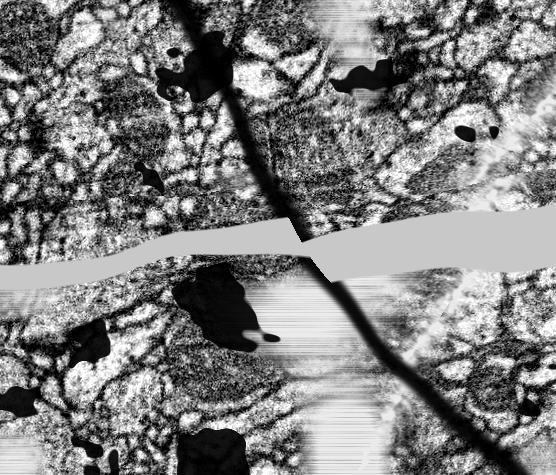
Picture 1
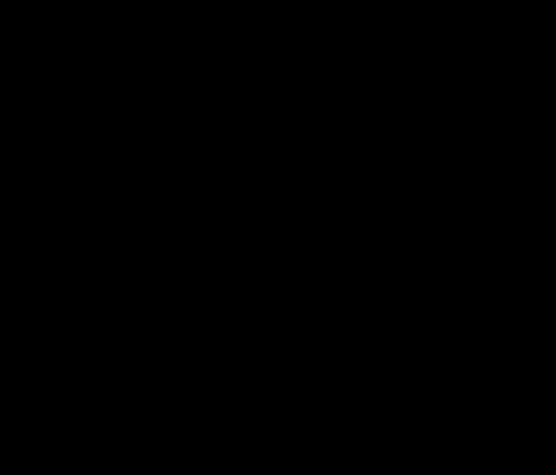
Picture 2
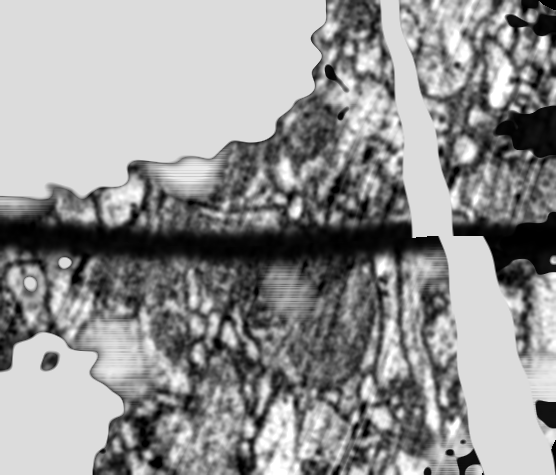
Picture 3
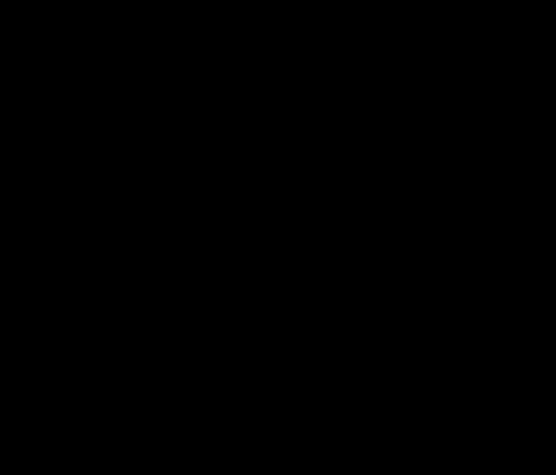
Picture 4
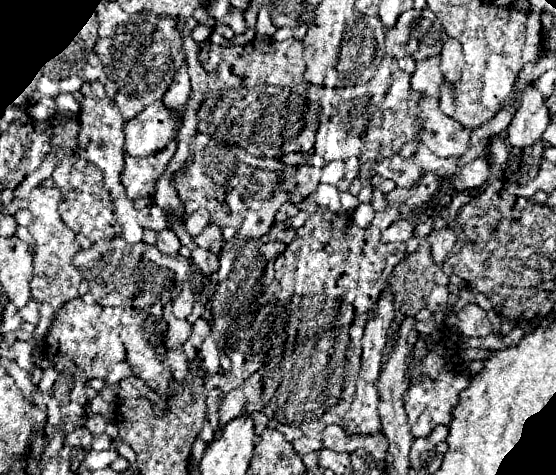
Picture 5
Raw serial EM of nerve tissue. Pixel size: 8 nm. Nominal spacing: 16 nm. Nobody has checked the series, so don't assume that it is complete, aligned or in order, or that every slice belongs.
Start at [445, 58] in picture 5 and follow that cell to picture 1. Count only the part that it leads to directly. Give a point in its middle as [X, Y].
[548, 278]

